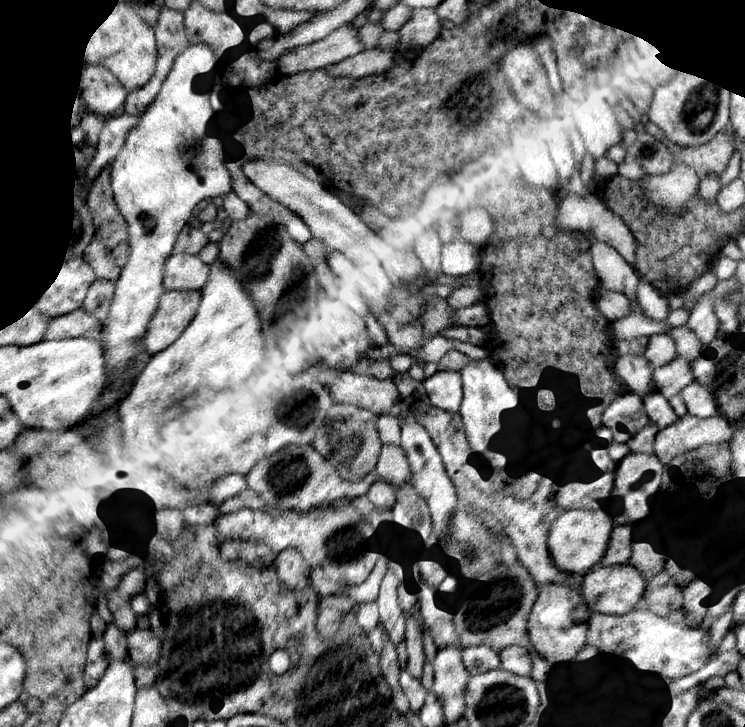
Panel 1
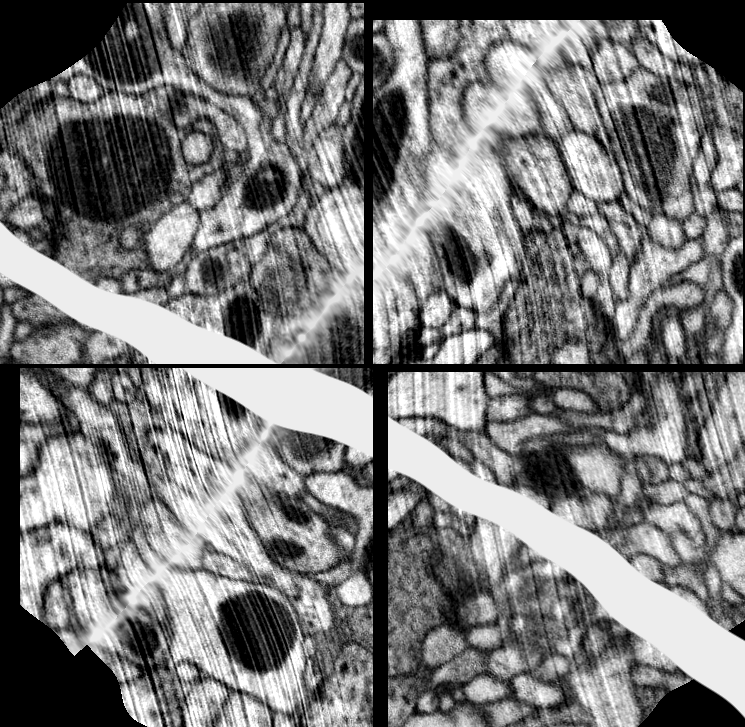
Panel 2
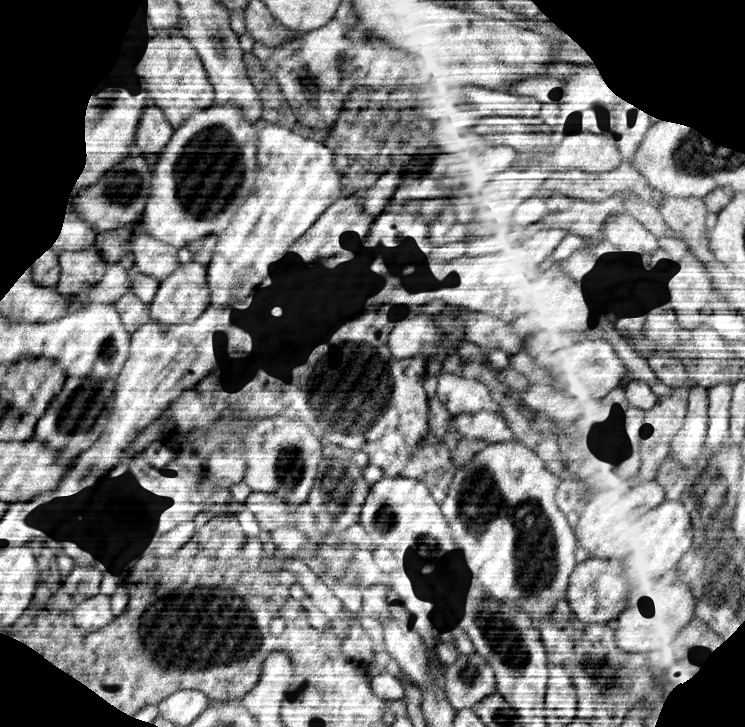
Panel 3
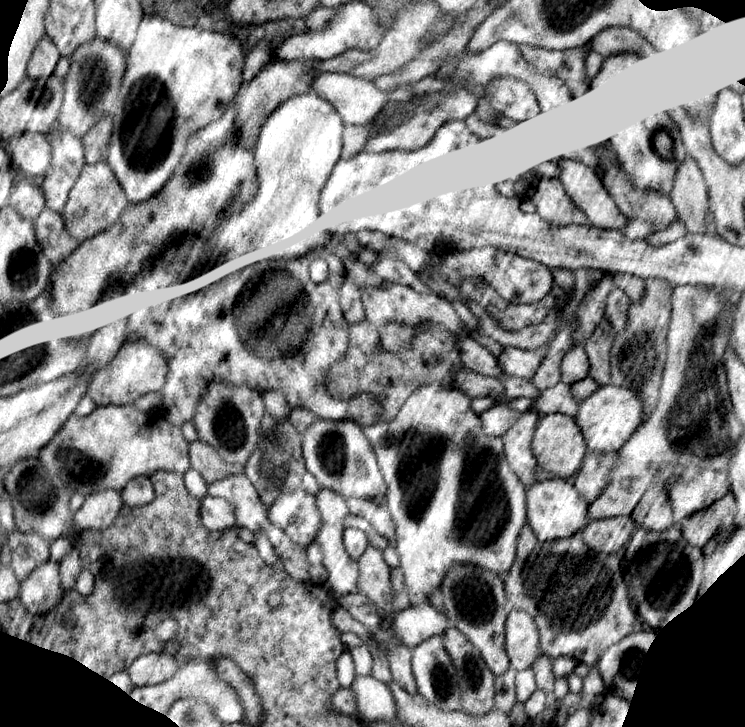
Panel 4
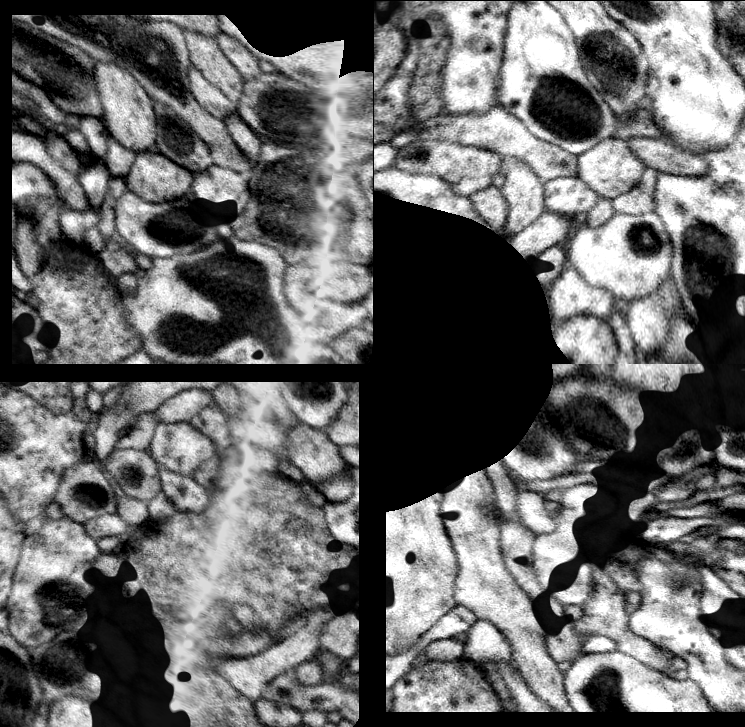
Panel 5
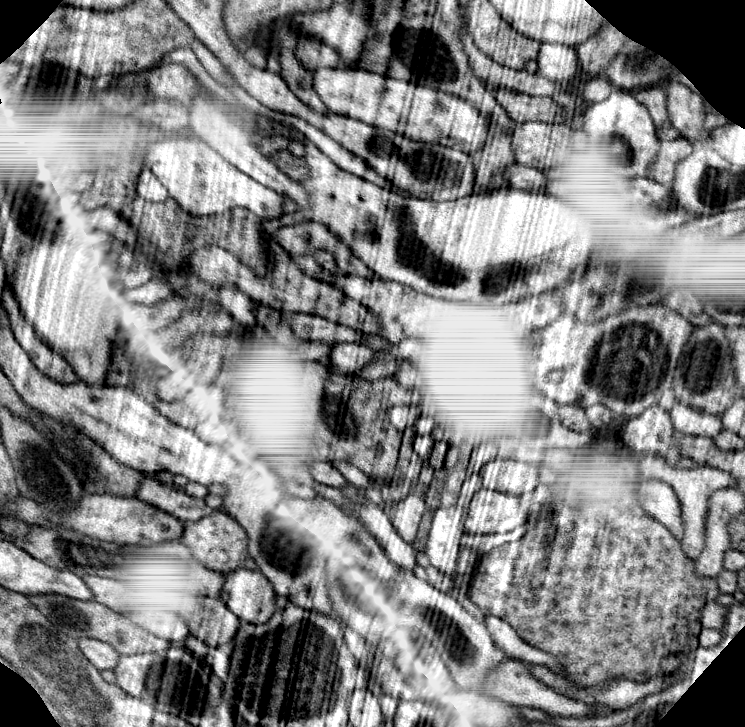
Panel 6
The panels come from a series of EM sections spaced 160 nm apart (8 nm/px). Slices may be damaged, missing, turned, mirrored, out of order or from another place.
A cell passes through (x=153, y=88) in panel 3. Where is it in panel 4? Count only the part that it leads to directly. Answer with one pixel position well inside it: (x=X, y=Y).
(x=71, y=19)

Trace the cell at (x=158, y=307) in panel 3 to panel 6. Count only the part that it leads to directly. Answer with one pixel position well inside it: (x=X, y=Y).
(x=542, y=147)

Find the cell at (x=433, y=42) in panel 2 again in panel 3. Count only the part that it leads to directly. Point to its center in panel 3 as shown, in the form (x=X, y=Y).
(x=562, y=708)

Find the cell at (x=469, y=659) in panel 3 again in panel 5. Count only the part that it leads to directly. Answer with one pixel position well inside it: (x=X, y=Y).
(x=315, y=453)

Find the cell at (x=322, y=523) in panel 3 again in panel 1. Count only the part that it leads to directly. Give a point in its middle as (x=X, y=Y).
(x=350, y=436)

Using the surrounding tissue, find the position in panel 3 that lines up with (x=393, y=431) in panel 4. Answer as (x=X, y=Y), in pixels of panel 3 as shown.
(x=450, y=500)

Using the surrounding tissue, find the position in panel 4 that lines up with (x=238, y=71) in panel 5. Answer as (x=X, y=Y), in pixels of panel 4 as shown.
(x=702, y=513)

